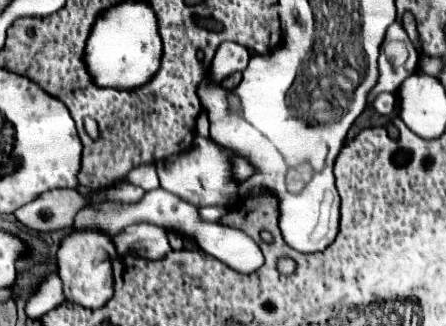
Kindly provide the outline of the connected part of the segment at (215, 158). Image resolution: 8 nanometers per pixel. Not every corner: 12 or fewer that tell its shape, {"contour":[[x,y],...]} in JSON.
{"contour":[[204,139],[160,161],[160,187],[196,207],[236,195],[228,149]]}

